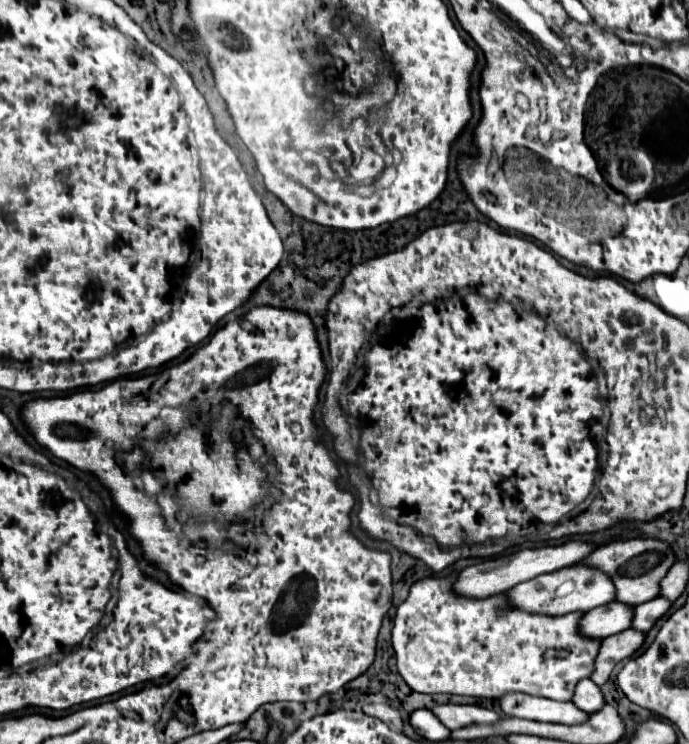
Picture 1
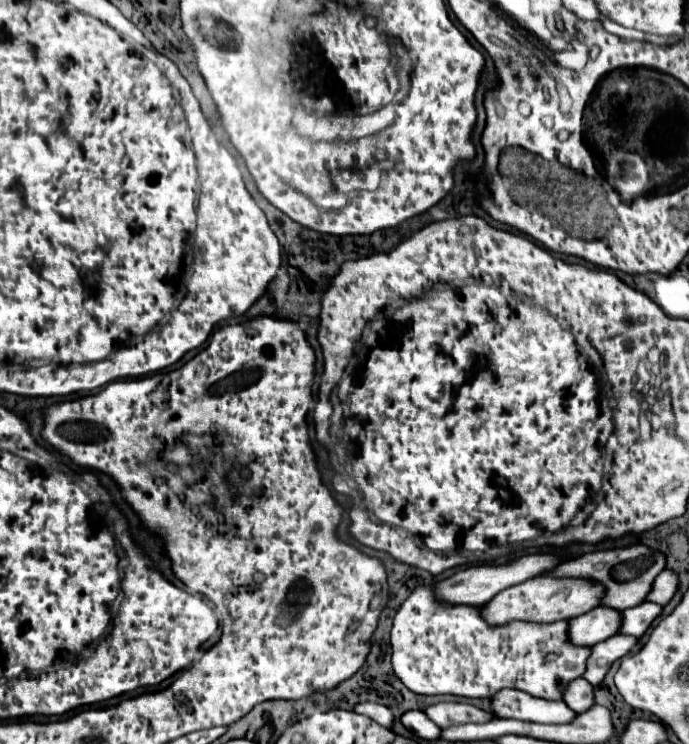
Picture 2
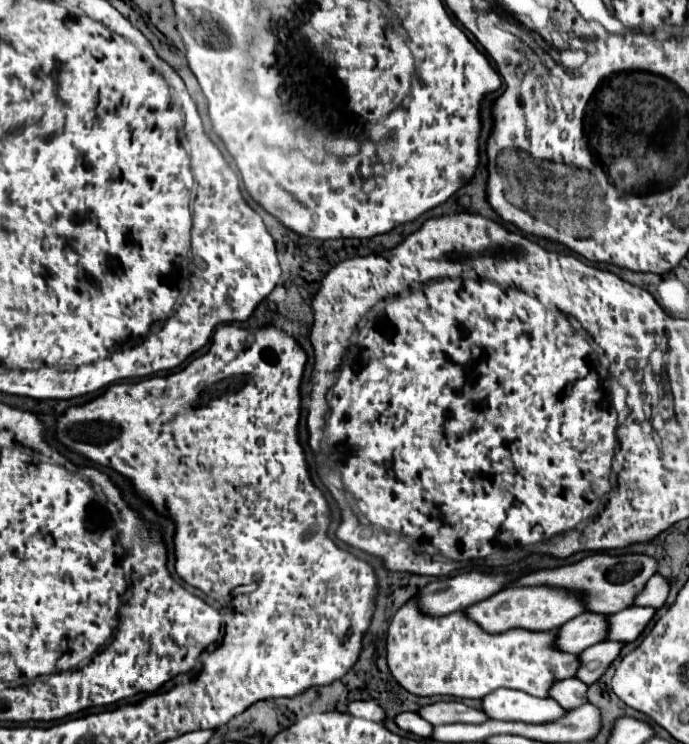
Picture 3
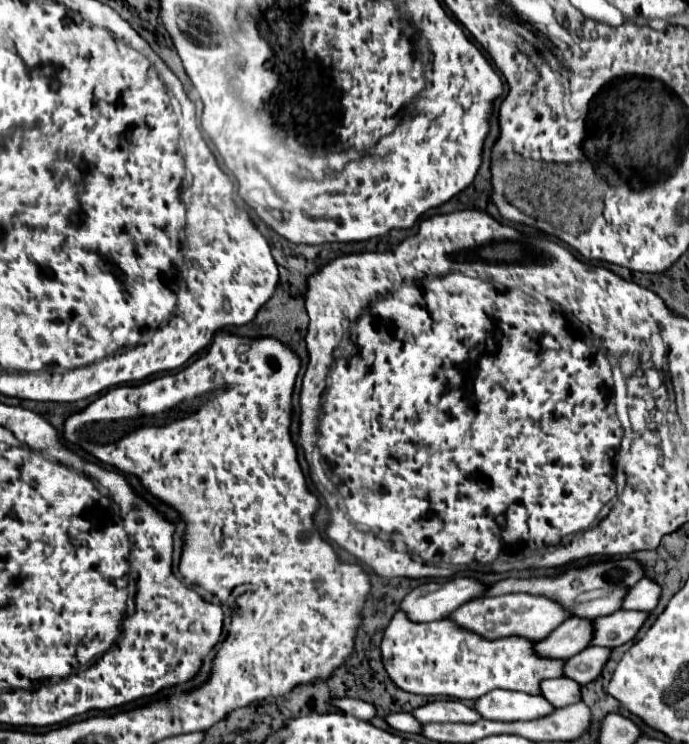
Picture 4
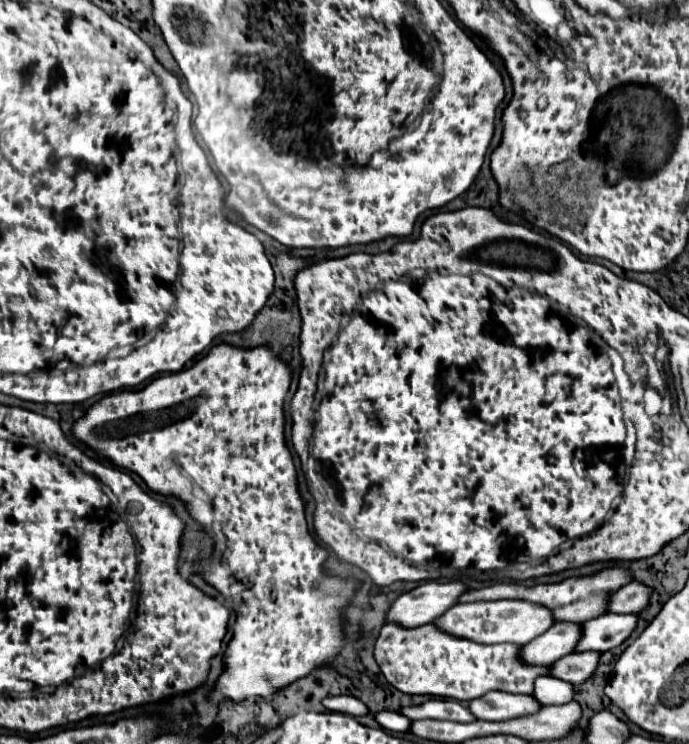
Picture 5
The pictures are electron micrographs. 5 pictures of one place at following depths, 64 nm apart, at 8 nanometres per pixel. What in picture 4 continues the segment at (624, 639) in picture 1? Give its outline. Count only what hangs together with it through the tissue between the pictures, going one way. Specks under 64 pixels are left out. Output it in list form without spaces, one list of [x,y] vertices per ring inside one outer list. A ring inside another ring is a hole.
[[[584,648],[576,656],[568,658],[564,676],[572,678],[584,686],[600,676],[602,668],[610,660],[610,654],[612,654],[612,648]]]

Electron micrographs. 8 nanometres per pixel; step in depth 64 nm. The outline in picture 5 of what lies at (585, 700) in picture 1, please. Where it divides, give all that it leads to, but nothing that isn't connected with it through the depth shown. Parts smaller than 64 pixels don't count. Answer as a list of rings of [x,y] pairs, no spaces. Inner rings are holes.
[[[542,676],[534,682],[534,694],[540,704],[568,704],[574,700],[574,686],[554,676]]]

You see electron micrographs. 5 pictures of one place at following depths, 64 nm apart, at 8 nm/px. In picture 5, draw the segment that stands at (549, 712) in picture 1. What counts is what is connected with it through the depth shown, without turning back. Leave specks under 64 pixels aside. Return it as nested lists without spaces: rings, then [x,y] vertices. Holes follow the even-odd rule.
[[[488,692],[476,700],[470,702],[470,712],[480,718],[480,720],[510,720],[512,716],[528,716],[528,712],[538,712],[542,706],[536,702],[534,696],[524,696],[524,694],[510,694],[510,692]]]

